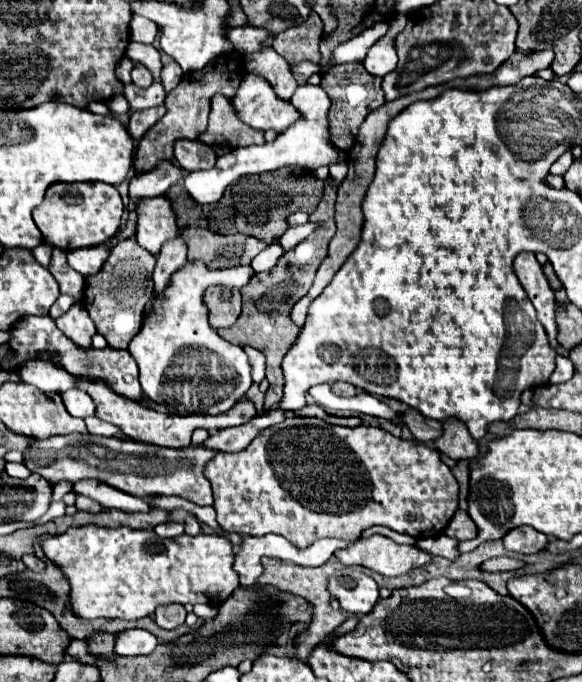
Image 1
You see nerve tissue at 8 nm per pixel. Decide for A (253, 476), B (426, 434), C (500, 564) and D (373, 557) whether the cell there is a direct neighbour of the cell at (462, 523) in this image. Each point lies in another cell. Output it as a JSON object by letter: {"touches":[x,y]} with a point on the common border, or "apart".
{"A":{"touches":[449,522]},"B":"apart","C":"apart","D":"apart"}

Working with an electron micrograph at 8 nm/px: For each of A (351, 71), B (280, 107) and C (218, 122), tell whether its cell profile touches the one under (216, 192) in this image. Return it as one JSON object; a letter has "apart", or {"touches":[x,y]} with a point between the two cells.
{"A":{"touches":[327,115]},"B":{"touches":[295,121]},"C":{"touches":[248,146]}}

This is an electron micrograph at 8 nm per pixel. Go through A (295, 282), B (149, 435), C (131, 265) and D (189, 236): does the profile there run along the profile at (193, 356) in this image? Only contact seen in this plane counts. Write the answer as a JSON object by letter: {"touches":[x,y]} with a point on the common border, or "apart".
{"A":{"touches":[228,340]},"B":{"touches":[206,412]},"C":{"touches":[142,323]},"D":{"touches":[217,269]}}

